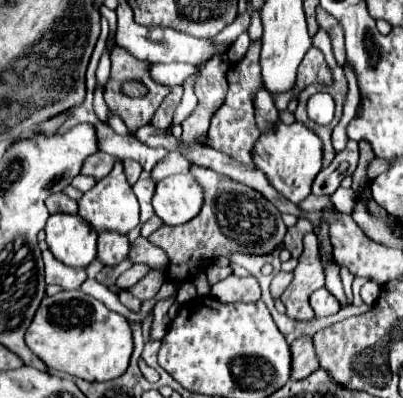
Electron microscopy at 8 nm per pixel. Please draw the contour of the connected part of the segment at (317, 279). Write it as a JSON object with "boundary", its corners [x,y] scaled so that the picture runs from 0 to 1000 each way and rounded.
{"boundary":[[[762,585],[752,611],[757,611],[752,636],[727,681],[732,696],[722,716],[707,726],[707,736],[697,741],[697,756],[712,771],[712,796],[742,807],[762,807],[782,796],[767,766],[767,741],[806,716],[806,691],[801,691],[801,671],[792,656],[792,621],[787,621],[792,606],[782,585]]]}

